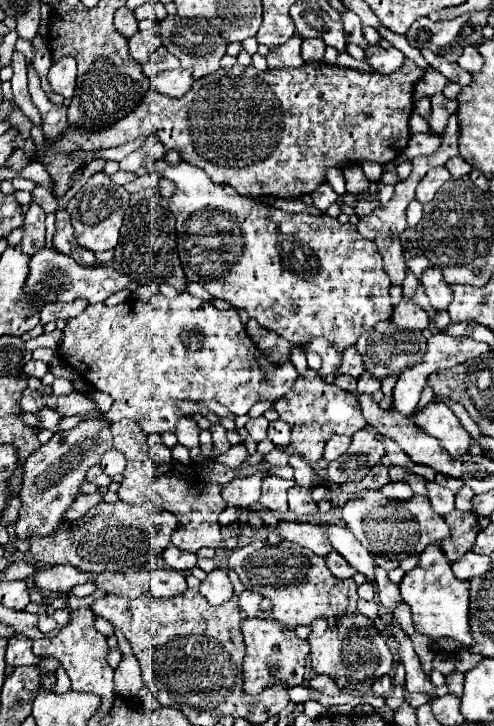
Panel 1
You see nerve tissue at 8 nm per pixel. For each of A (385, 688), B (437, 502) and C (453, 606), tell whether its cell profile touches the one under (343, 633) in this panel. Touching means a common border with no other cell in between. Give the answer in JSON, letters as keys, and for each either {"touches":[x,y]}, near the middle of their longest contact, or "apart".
{"A":{"touches":[375,680]},"B":"apart","C":"apart"}

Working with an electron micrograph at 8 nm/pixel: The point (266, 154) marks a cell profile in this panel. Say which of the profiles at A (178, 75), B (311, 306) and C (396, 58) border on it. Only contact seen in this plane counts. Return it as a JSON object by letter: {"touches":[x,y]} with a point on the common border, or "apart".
{"A":{"touches":[173,96]},"B":{"touches":[217,181]},"C":{"touches":[393,71]}}

